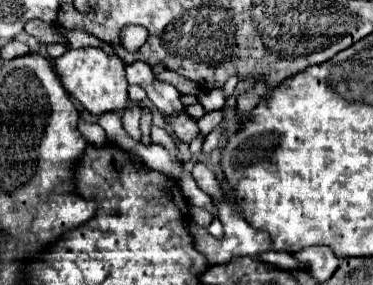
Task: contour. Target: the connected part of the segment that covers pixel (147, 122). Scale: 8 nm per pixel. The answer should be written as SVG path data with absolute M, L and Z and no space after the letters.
M143 108L142 117L140 120L140 130L142 133L142 143L146 145L151 144L150 140L150 133L151 133L151 126L152 126L152 116L151 113L147 108Z

